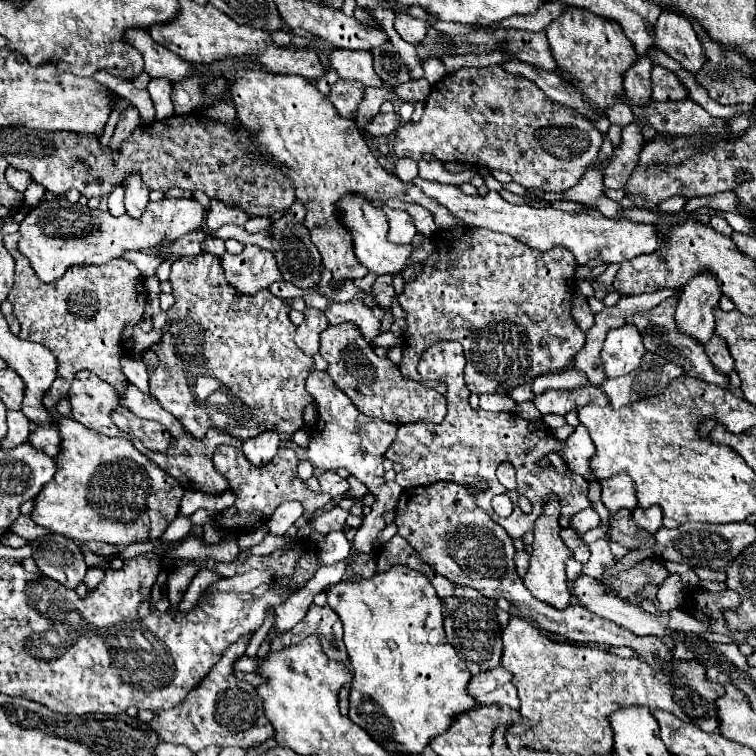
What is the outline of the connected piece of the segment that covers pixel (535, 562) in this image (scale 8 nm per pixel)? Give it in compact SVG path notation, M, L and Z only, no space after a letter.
M552 499L544 507L544 513L538 517L538 521L534 525L530 567L522 581L538 601L542 601L554 609L564 609L566 605L570 605L570 597L572 597L568 593L568 585L566 585L566 561L572 557L572 551L566 547L566 543L560 537L558 519L560 519L560 503L556 503L556 499Z

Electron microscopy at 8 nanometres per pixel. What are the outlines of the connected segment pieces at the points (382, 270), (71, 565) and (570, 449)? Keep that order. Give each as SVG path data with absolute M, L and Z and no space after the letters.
M346 195L342 197L342 203L338 203L338 209L342 211L342 223L352 231L354 237L354 253L358 257L358 261L372 273L376 275L396 275L400 273L408 263L424 263L430 257L430 249L432 241L426 239L420 245L396 245L390 243L386 239L388 235L388 219L384 215L382 209L374 207L372 203L368 203L366 199L358 197L358 195Z
M50 535L36 539L30 545L34 549L32 559L40 567L42 575L70 589L76 589L82 583L88 565L84 563L84 555L74 541L62 535Z
M578 425L576 431L566 439L564 459L566 459L568 467L574 473L586 475L589 484L595 480L595 476L590 471L590 459L592 457L594 457L594 443L592 443L586 427L584 425Z

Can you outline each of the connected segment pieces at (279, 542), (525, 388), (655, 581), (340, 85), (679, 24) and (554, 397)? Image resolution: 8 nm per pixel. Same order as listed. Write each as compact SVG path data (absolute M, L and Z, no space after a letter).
M266 533L266 537L264 537L256 547L252 547L252 549L248 549L248 551L242 551L242 553L238 555L238 561L242 561L242 559L248 557L248 555L270 555L272 551L282 549L284 545L286 545L286 535Z
M526 383L522 387L514 387L510 391L510 397L516 401L516 403L524 403L524 401L532 401L536 395L532 391L532 383Z
M644 559L634 569L620 573L618 579L612 581L612 591L616 591L618 597L622 597L630 603L638 603L638 601L646 599L644 595L640 595L640 589L644 589L646 585L660 587L668 575L670 573L662 563Z
M338 79L328 93L328 99L334 103L336 111L346 117L346 119L354 119L354 111L358 107L358 103L364 97L364 87L358 81L344 81Z
M664 11L656 23L654 41L658 49L676 59L692 75L696 75L706 63L706 51L684 17Z
M582 387L576 391L560 391L560 389L548 389L544 391L540 397L534 399L536 409L542 415L566 415L570 411L574 411L577 407L588 405L588 403L596 403L596 405L608 405L606 395L594 387Z

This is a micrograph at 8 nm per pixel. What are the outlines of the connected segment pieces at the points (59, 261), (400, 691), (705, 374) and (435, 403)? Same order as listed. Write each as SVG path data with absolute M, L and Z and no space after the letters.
M48 197L20 223L18 231L22 237L18 241L18 251L30 261L38 279L52 283L74 265L100 265L114 257L120 257L128 249L140 251L158 247L160 243L172 243L178 237L196 231L202 223L202 217L202 205L198 205L194 199L162 199L156 203L150 201L144 215L134 219L128 213L112 217L108 211L90 211L80 203Z
M396 565L386 573L376 573L372 579L354 577L354 581L336 583L328 587L326 593L328 605L344 623L344 645L354 673L348 717L370 733L382 749L402 755L422 753L430 739L446 733L460 713L480 707L466 689L470 671L456 655L456 649L446 641L442 603L424 573Z
M666 299L666 301L660 303L660 307L654 307L650 311L642 311L640 313L640 317L642 317L640 335L642 335L642 343L644 343L646 351L662 355L664 359L670 359L672 363L680 365L684 375L688 375L688 377L696 377L696 379L702 379L706 383L714 383L714 385L722 387L724 391L730 391L730 377L726 377L724 373L714 369L714 365L710 363L710 359L706 357L702 345L696 339L679 332L678 325L674 321L676 303L678 303L678 299Z
M352 323L328 327L320 335L320 355L328 361L326 373L334 385L358 407L366 417L376 417L394 425L432 421L440 423L446 415L446 397L434 389L424 387L412 379L400 375L398 367L390 359L382 359L362 339L360 331Z

